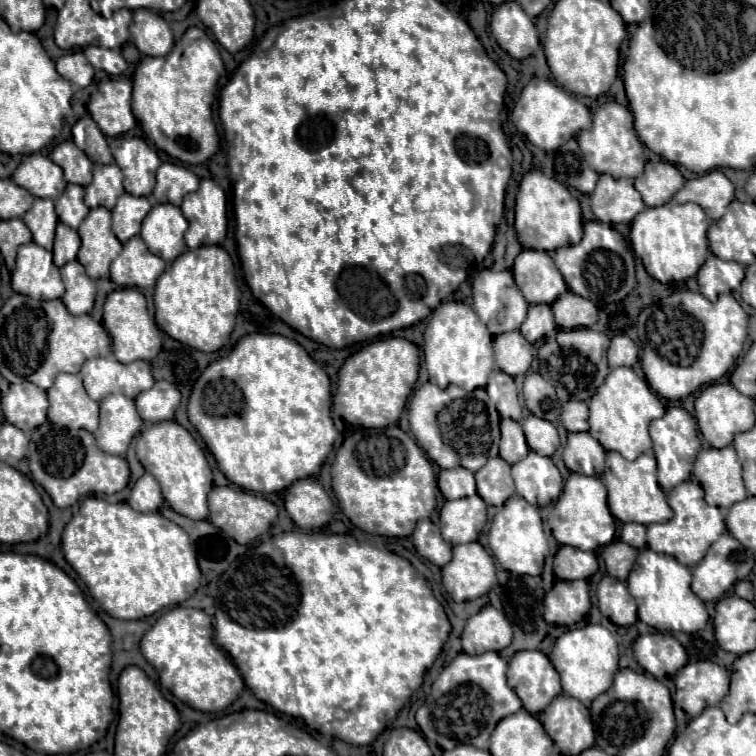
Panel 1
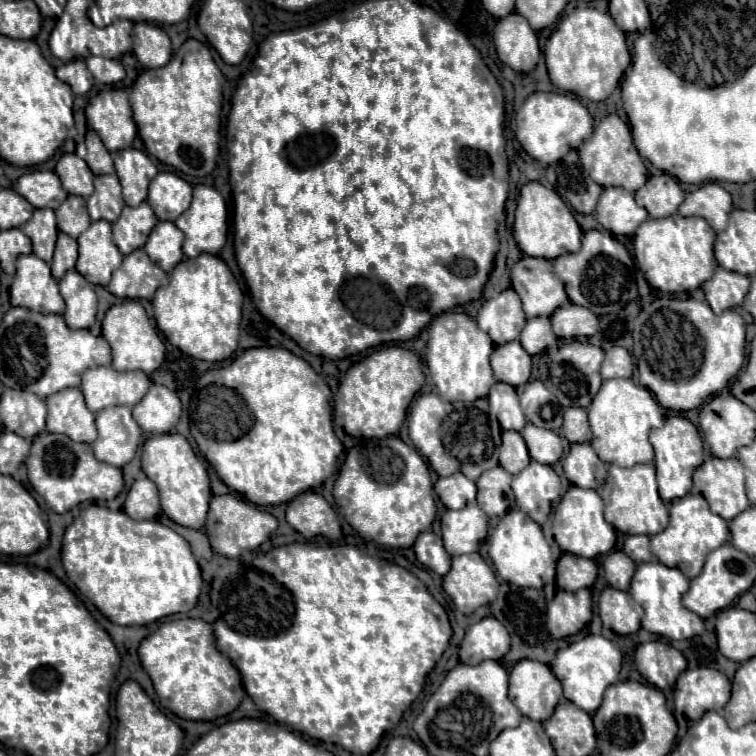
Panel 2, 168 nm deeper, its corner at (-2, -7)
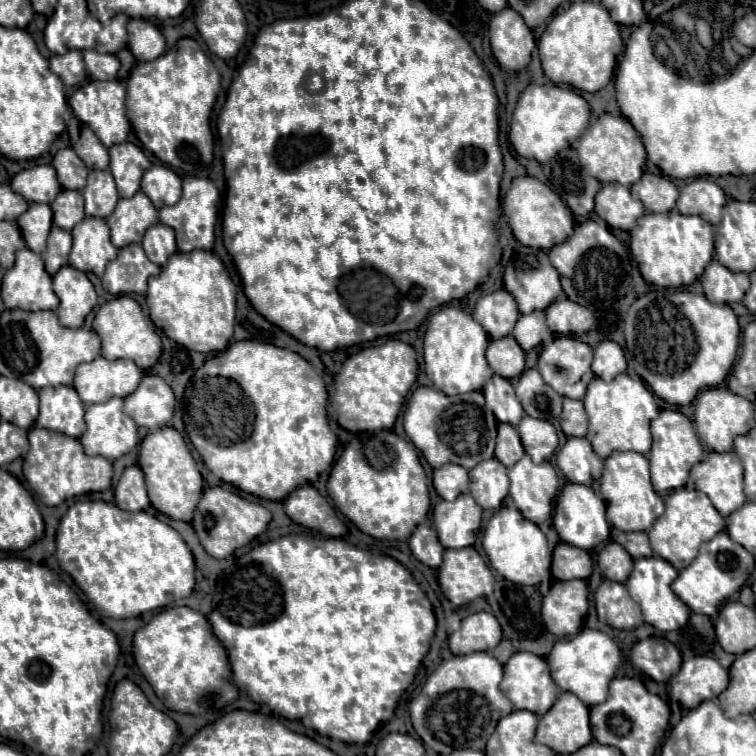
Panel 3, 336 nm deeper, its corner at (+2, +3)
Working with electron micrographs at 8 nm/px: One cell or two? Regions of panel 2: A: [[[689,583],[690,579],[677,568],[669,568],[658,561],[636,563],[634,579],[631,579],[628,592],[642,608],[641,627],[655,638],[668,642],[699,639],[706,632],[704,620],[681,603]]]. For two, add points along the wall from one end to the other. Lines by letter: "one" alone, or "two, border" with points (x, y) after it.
A: one

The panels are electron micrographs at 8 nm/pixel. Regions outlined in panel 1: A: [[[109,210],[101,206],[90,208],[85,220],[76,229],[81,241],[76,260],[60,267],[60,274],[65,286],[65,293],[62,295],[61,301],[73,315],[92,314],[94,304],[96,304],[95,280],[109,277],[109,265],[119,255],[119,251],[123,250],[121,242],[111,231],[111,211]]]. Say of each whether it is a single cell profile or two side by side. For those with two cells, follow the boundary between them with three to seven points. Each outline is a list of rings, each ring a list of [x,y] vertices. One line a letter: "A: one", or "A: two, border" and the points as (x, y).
A: two, border (75, 260), (84, 269), (85, 273), (94, 280)

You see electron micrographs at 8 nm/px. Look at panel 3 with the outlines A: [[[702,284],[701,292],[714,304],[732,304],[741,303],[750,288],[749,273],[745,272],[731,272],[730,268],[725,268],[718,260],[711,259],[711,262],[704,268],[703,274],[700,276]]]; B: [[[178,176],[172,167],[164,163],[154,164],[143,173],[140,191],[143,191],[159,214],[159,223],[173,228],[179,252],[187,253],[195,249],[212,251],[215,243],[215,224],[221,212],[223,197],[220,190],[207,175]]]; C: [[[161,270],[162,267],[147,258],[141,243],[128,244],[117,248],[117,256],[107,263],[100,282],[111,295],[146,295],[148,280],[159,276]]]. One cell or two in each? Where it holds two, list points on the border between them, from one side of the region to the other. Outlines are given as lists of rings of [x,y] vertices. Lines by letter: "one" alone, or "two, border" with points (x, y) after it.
A: one
B: two, border (183, 178), (181, 180), (181, 195), (178, 200), (172, 204), (163, 205), (158, 211)
C: one

